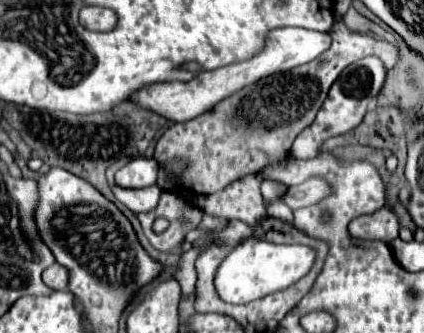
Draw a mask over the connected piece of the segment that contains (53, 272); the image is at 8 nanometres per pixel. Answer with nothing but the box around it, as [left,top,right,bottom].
[43,262,69,290]

